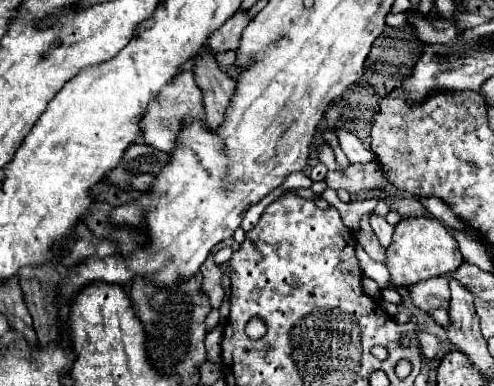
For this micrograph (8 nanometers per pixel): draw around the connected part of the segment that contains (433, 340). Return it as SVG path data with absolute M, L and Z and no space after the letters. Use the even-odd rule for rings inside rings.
M419 330L419 332L417 332L417 338L419 338L421 352L423 352L427 358L435 358L435 356L439 354L439 350L441 350L441 342L439 342L437 336Z

